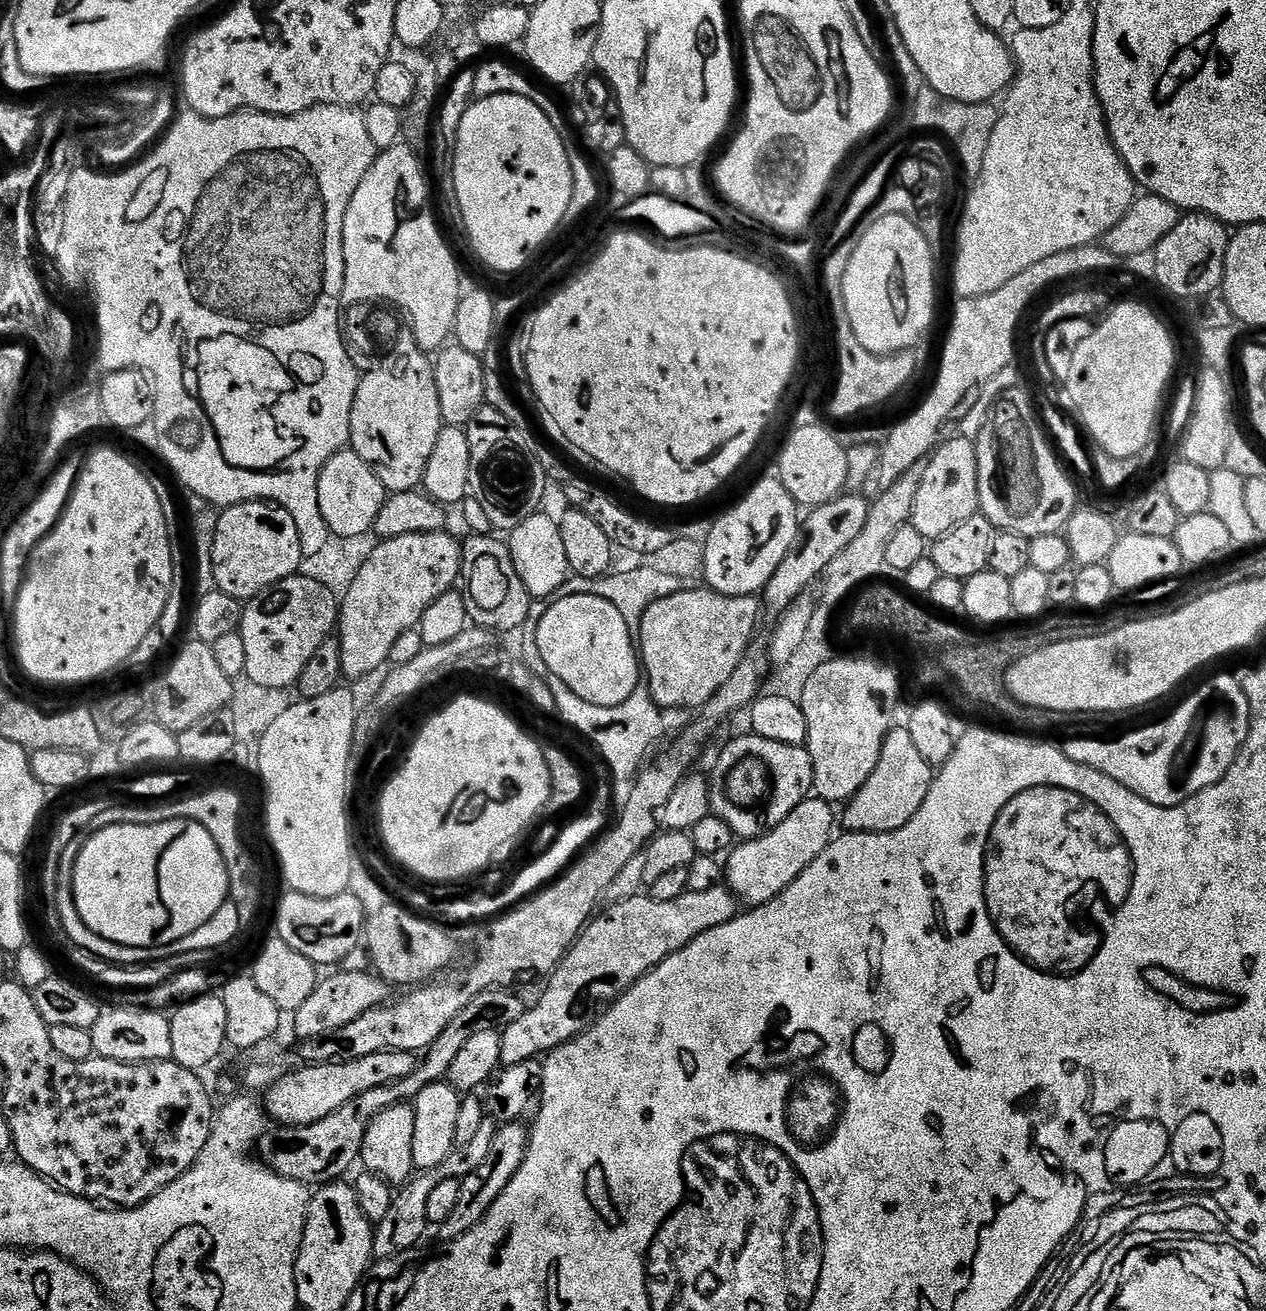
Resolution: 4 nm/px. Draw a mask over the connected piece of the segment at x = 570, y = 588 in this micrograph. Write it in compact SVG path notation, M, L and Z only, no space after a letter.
M648 564L648 566L638 566L630 568L622 572L613 571L602 577L594 579L582 578L581 576L569 575L569 578L553 593L548 594L546 597L538 600L532 600L530 604L530 614L527 615L527 622L524 624L526 630L537 630L540 625L542 617L545 616L546 611L550 610L550 606L556 605L562 601L563 598L572 596L600 596L602 599L610 602L615 609L625 619L628 631L627 633L636 638L640 635L641 620L644 617L646 610L659 598L666 598L672 594L689 592L696 590L702 586L700 578L674 576L674 574L666 574L660 572L655 565Z

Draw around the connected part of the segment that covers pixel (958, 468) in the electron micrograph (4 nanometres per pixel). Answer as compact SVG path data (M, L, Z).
M963 438L955 439L945 439L928 456L920 472L918 494L914 494L914 510L910 522L914 526L914 530L918 530L918 534L922 534L925 541L928 542L954 530L954 526L966 522L966 518L980 512L975 443Z

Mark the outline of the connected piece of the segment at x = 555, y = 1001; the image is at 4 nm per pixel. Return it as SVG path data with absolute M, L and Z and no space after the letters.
M727 886L714 890L687 891L674 898L674 902L658 902L647 894L637 894L609 905L608 909L605 907L599 914L593 915L572 945L572 949L564 956L564 961L551 976L547 977L545 984L548 985L545 986L540 1001L533 1008L531 1005L522 1014L522 1018L518 1018L518 1022L510 1022L510 1026L502 1029L501 1065L535 1060L553 1052L555 1048L562 1047L576 1036L581 1036L596 1023L605 1006L613 1004L626 990L630 990L630 986L637 984L650 969L657 968L663 960L670 958L690 942L694 942L694 938L706 934L706 930L714 930L714 926L726 926L726 922L733 920L742 908L736 895Z

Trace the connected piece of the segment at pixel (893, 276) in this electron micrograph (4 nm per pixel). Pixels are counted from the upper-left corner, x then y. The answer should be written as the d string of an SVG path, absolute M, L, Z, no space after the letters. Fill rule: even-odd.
M882 216L868 224L866 234L846 266L842 282L842 298L846 318L854 330L854 338L879 356L894 356L915 349L915 344L924 336L924 331L936 316L936 268L932 265L934 255L922 230L914 222L902 216Z

